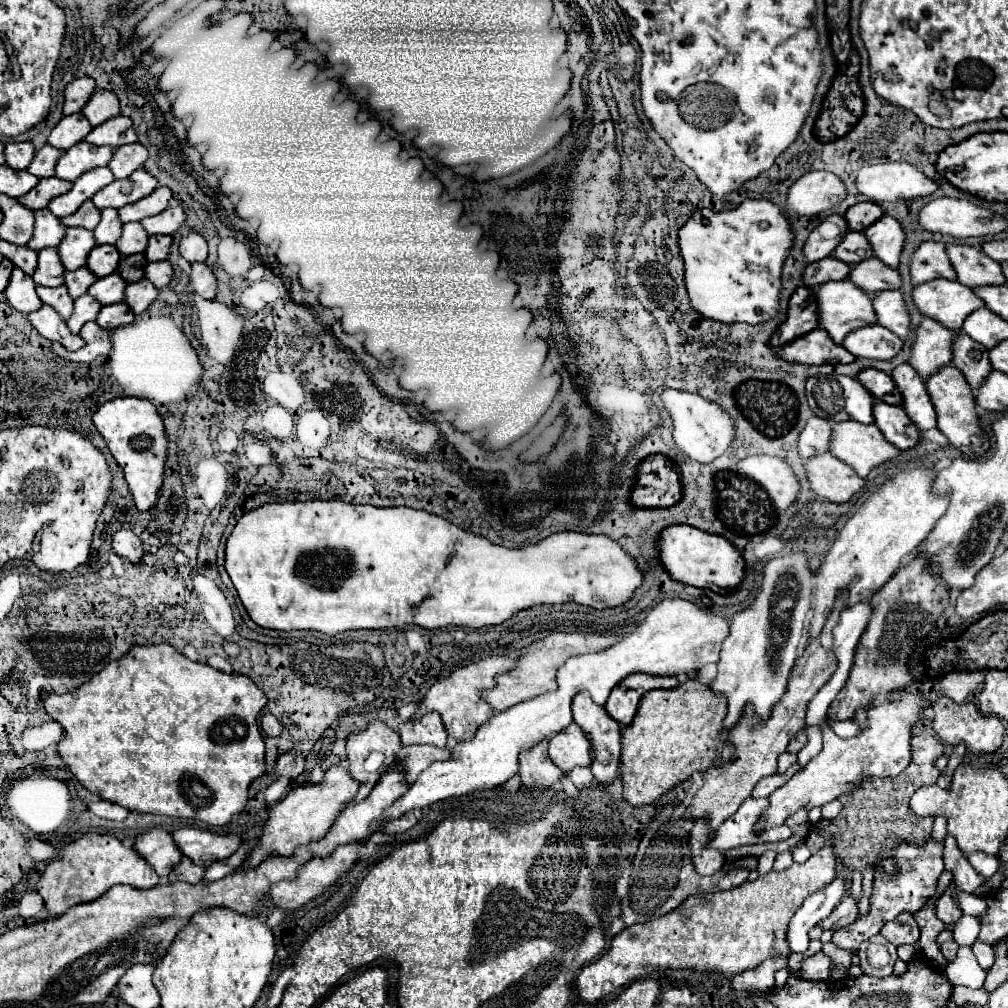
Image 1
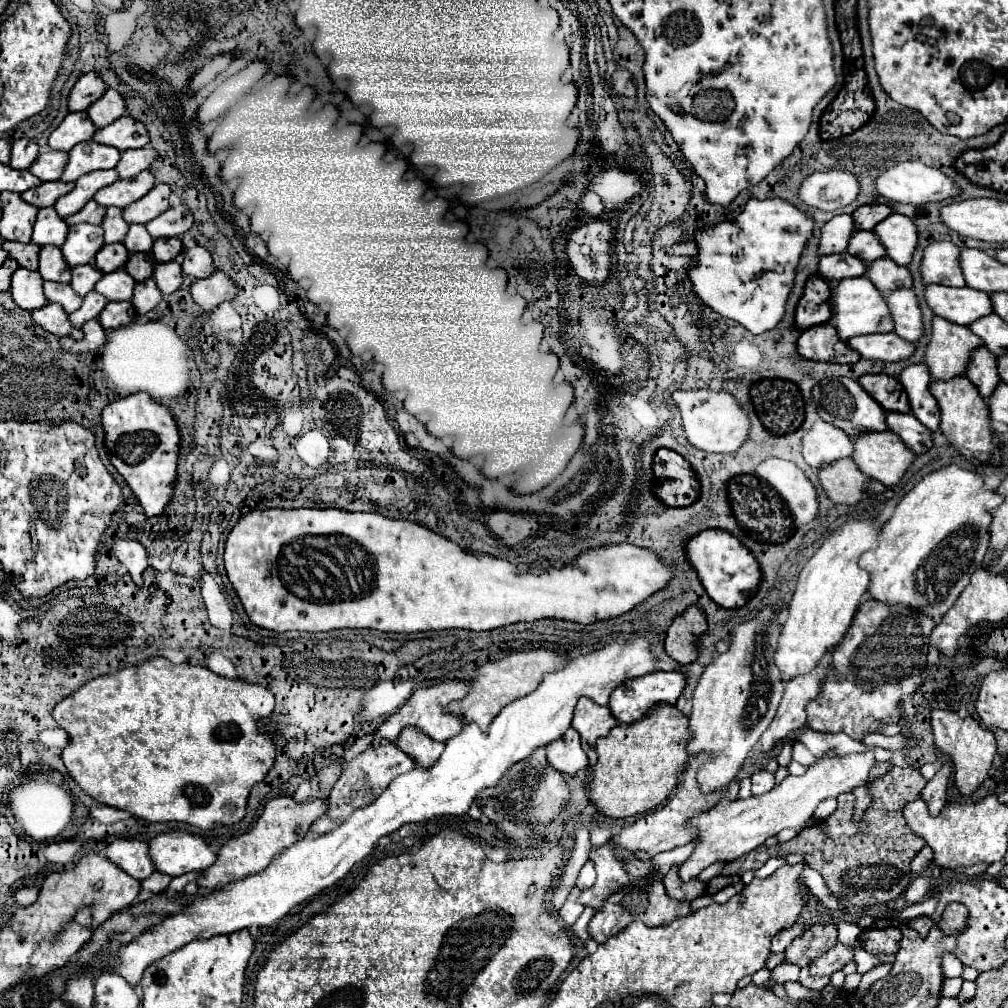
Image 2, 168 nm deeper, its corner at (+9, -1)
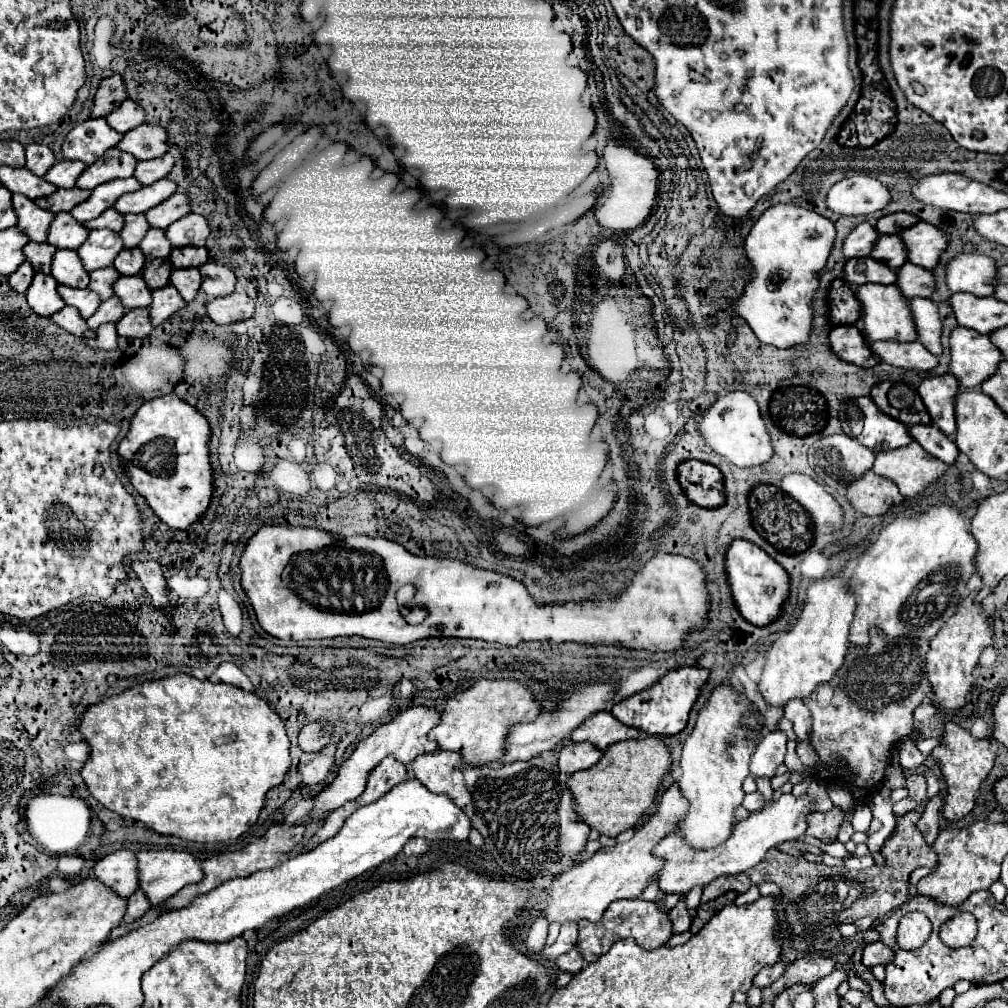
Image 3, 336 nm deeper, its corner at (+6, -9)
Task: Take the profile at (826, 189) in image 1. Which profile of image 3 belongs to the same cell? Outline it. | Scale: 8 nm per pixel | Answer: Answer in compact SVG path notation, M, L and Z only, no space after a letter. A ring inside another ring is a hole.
M852 175L834 183L826 195L826 205L836 215L868 215L890 201L888 189L872 177Z

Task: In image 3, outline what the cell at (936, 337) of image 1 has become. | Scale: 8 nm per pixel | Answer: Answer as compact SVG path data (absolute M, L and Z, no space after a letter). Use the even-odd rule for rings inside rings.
M956 327L950 333L950 373L960 383L960 389L980 385L1002 359L988 335L966 327Z

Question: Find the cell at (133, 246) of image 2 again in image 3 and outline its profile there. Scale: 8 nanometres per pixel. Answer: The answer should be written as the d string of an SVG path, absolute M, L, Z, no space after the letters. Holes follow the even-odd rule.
M148 229L146 237L140 241L138 247L142 249L142 253L148 261L156 259L156 257L164 259L164 257L170 255L170 249L172 249L172 245L166 241L162 229Z

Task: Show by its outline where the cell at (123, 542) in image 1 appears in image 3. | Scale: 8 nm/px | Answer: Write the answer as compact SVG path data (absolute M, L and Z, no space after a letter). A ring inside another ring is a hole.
M132 561L130 567L138 575L138 579L142 581L154 607L170 605L170 601L166 597L166 579L162 575L160 563L156 563L156 561Z

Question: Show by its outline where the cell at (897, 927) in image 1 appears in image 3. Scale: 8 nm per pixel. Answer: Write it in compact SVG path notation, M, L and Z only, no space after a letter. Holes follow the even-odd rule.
M882 941L876 943L868 943L864 947L864 955L862 955L862 963L866 967L874 967L874 965L888 965L890 961L894 961L894 949L890 949L888 945L884 945Z

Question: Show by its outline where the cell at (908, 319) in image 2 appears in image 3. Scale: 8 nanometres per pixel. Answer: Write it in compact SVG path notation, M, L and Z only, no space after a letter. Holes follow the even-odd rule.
M914 297L908 301L912 319L918 331L918 341L934 355L940 355L942 345L940 345L940 333L942 333L942 321L938 317L938 309L930 299L920 299Z

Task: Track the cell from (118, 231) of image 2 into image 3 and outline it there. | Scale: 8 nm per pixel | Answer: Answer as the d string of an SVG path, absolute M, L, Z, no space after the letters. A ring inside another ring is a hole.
M132 213L124 215L124 227L118 233L124 243L124 249L134 249L146 235L146 229L150 229L150 225L144 215L132 215Z

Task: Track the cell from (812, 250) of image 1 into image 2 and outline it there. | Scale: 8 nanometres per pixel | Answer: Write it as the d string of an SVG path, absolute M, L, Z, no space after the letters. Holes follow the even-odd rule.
M835 215L829 223L825 223L825 227L821 231L819 253L823 253L823 255L843 253L849 245L851 233L855 233L853 217L851 215Z

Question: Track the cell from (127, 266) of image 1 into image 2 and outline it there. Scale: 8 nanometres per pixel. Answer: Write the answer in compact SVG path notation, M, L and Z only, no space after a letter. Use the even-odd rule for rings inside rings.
M133 253L125 265L125 271L135 281L145 281L153 275L153 267L155 267L155 257L151 253Z

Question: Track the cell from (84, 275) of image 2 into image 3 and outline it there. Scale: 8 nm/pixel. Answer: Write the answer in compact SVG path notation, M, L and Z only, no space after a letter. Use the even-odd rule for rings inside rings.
M104 267L104 269L96 269L90 273L90 285L88 289L92 289L94 293L100 295L100 299L108 299L112 293L112 283L120 277L120 273L116 273L114 267Z

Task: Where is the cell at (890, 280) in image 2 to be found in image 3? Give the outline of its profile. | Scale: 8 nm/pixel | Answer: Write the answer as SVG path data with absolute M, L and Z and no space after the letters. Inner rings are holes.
M904 263L896 271L896 287L902 289L902 295L906 299L912 297L930 297L934 291L934 277L930 271Z

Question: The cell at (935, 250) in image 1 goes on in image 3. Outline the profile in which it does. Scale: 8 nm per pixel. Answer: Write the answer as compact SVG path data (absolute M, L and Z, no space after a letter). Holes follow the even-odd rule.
M960 253L946 265L946 285L952 293L966 291L976 297L992 295L996 261L986 255Z

